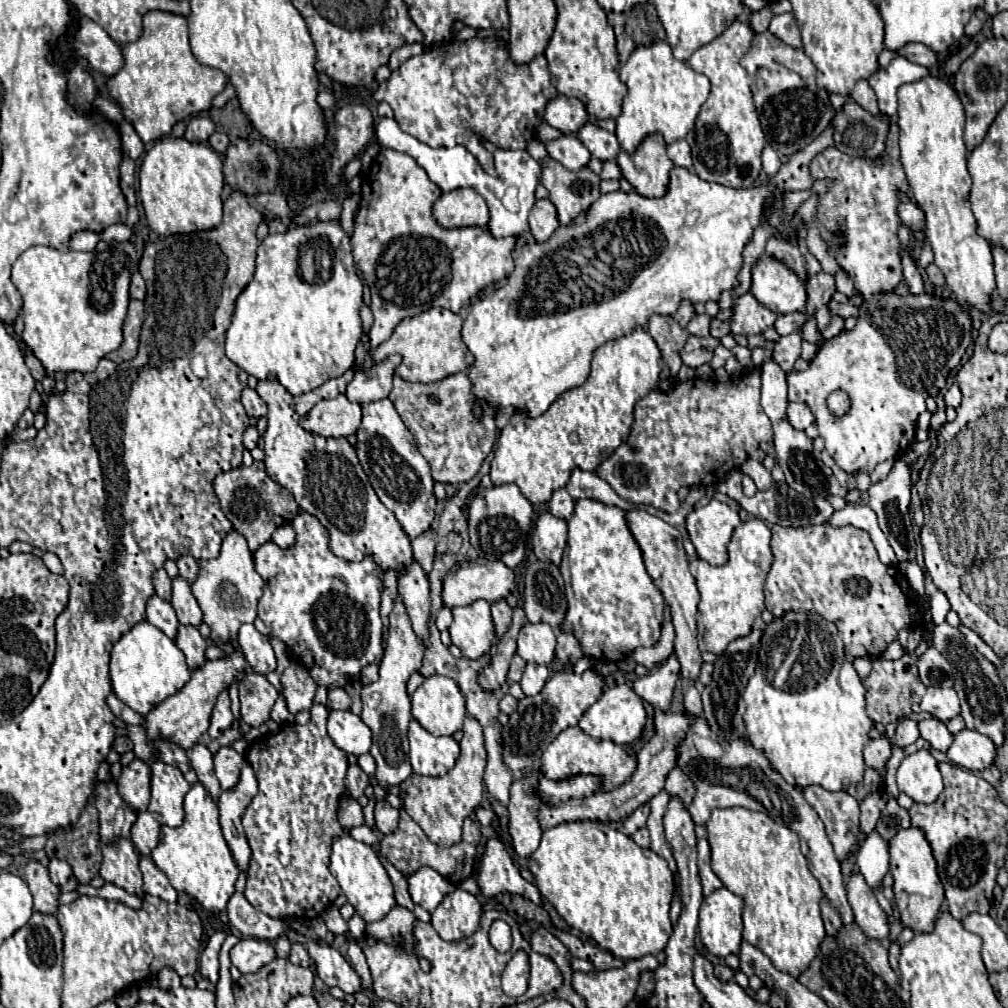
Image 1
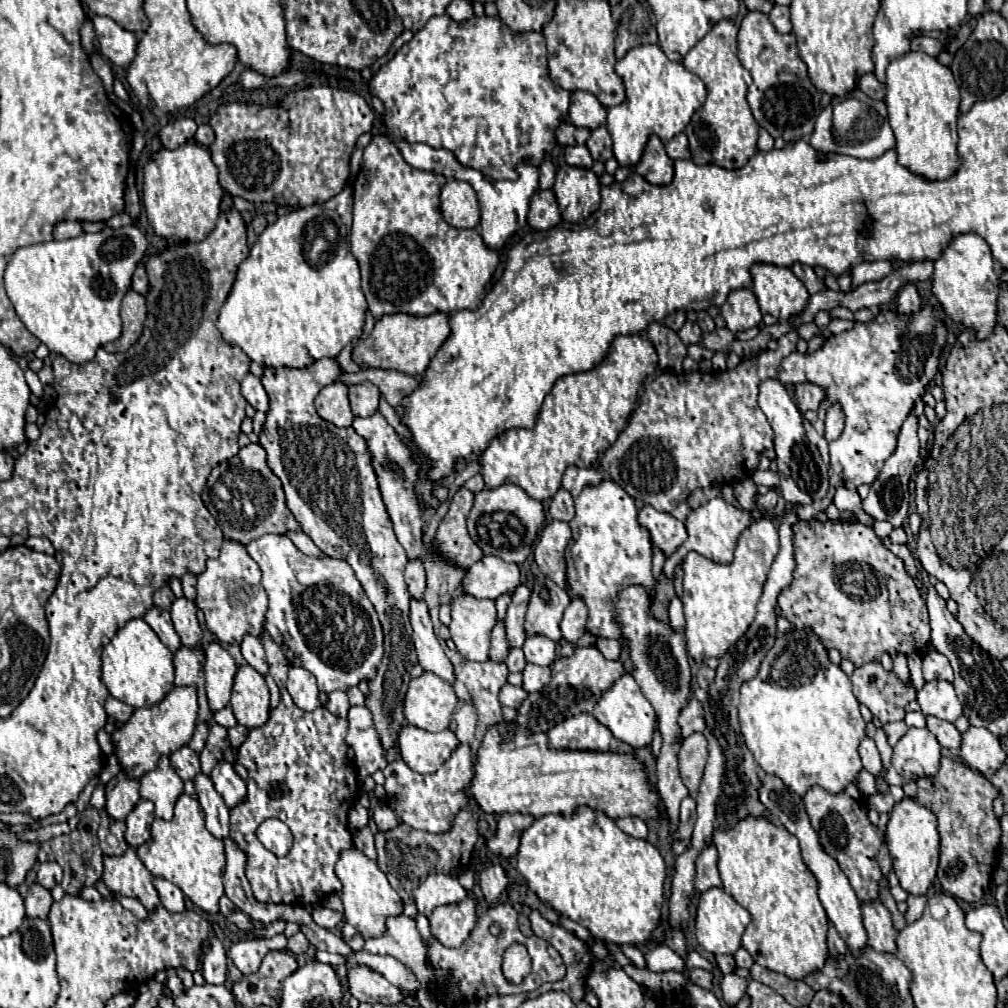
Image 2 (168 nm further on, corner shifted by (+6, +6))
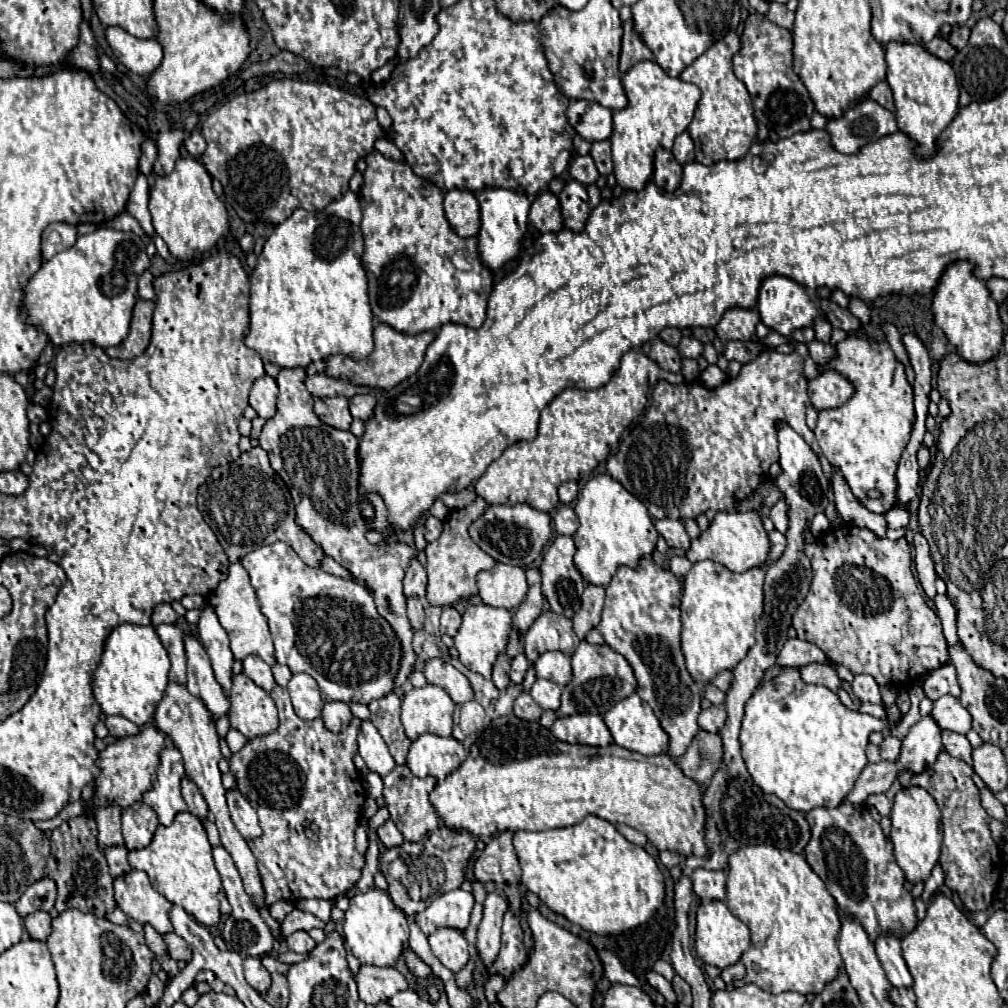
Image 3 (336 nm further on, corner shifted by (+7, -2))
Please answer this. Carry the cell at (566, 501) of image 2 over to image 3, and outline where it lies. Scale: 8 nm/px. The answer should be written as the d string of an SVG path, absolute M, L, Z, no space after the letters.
M560 504L554 512L554 526L558 534L572 536L578 530L578 518L574 514L574 508L568 504Z

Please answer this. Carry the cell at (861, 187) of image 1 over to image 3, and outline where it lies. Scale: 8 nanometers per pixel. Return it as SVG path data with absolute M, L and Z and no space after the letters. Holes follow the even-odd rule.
M848 336L836 344L836 356L830 362L818 364L818 372L828 370L840 372L846 380L850 380L854 394L840 408L820 412L818 426L814 430L816 440L832 468L846 480L852 494L870 512L884 514L892 508L888 502L892 502L892 494L896 494L896 466L914 422L912 384L906 378L906 368L894 356L886 340L872 342ZM868 490L878 490L882 498L868 500Z

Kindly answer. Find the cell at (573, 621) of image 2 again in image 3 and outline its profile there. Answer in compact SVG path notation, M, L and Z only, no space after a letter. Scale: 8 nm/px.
M586 586L586 590L582 594L582 606L572 618L574 632L576 632L576 636L580 640L584 640L586 634L592 628L598 626L600 614L602 614L602 606L604 606L604 588L600 588L600 586Z

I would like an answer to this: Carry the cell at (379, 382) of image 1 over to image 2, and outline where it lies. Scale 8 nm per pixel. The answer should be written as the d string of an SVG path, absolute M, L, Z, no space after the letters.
M371 382L349 386L349 402L351 402L351 410L355 416L375 414L379 410L379 396L381 392Z

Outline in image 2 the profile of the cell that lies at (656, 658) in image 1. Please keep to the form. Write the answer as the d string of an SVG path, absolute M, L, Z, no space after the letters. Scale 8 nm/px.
M713 498L707 504L703 504L701 508L691 510L691 514L689 514L689 518L685 522L689 538L667 558L667 562L665 562L663 567L664 574L667 574L667 578L673 581L675 566L687 556L687 552L697 552L697 554L701 554L701 556L705 556L705 558L709 558L713 562L729 564L733 560L733 550L737 546L737 538L753 522L755 522L755 518L751 516L751 512L735 508L733 504L725 502L723 498Z

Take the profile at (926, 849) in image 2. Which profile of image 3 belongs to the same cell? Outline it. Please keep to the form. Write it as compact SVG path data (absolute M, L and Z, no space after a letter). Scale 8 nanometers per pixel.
M910 786L906 790L900 790L896 794L896 800L892 804L892 830L890 840L894 846L894 856L898 866L904 872L906 882L918 884L926 882L932 868L938 864L940 848L942 848L942 826L940 826L940 810L934 802L934 798L918 786Z

